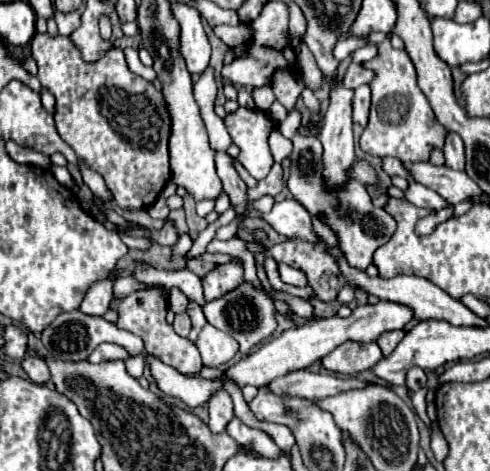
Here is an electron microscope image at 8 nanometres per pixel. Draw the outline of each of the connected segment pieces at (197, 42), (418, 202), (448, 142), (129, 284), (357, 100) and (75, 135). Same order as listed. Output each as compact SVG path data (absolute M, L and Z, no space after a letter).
M170 2L174 18L180 22L180 54L190 74L202 74L210 60L210 42L202 30L200 12L186 2Z
M410 182L408 188L404 190L404 196L406 196L408 202L412 202L412 204L418 206L418 208L440 210L440 208L444 208L444 206L448 204L442 196L438 196L438 194L432 192L430 188L424 188L424 186L418 184L418 182Z
M446 132L444 158L446 158L448 168L464 170L464 142L456 132Z
M126 276L126 278L118 278L118 280L116 280L114 292L116 292L116 294L128 294L128 292L134 292L136 288L142 288L142 286L144 286L144 284L140 284L140 282L136 282L134 278Z
M360 86L354 90L354 98L352 98L352 120L360 126L366 126L368 108L370 108L370 88Z
M34 34L32 38L32 56L38 64L38 80L46 86L56 98L56 112L54 122L56 130L66 144L72 146L76 156L84 160L92 170L96 170L106 186L110 188L114 200L120 208L148 208L170 180L170 166L168 166L168 136L170 136L170 120L168 110L162 98L162 92L146 82L144 78L132 74L126 66L124 54L120 48L108 50L102 58L94 62L86 62L78 46L70 40L70 36L50 36Z

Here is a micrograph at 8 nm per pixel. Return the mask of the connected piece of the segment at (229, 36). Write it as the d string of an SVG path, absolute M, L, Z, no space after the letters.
M238 24L238 26L214 26L214 34L224 42L228 44L230 48L234 48L236 44L246 44L254 30L248 26L248 24Z

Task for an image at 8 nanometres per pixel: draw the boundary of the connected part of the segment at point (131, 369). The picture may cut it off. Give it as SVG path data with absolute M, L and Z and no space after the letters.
M134 356L134 358L130 358L128 362L126 362L126 370L128 370L128 374L130 376L134 376L134 378L140 378L142 376L142 370L144 370L144 358L142 356Z

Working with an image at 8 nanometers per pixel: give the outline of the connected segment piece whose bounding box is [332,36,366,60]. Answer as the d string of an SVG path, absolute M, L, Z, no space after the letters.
M352 36L352 38L348 38L348 40L338 42L338 44L334 46L332 54L334 54L334 58L336 58L336 60L344 60L344 58L348 58L348 56L350 56L350 52L354 52L356 48L362 48L364 44L366 44L366 40L364 40L364 38L356 38L356 36Z

